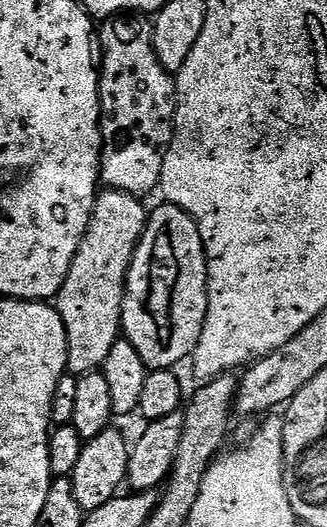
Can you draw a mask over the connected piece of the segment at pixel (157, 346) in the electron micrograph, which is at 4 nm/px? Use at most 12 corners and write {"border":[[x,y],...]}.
{"border":[[161,204],[129,265],[123,336],[150,370],[199,344],[209,277],[195,220]]}

